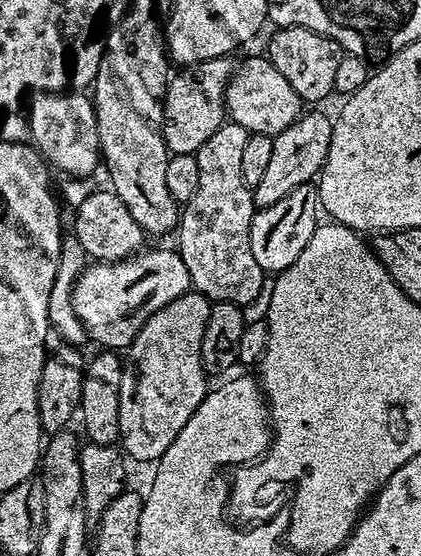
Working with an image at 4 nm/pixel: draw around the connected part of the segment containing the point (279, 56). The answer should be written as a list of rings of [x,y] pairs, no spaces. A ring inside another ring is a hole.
[[[299,25],[287,29],[278,27],[273,32],[268,59],[276,67],[276,71],[280,71],[280,75],[284,75],[288,83],[292,83],[292,91],[296,91],[296,95],[300,95],[306,103],[322,101],[326,96],[331,96],[336,83],[336,70],[344,55],[342,45],[327,37],[325,33],[317,33]]]

